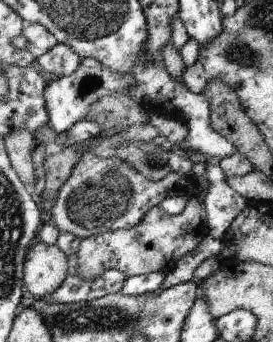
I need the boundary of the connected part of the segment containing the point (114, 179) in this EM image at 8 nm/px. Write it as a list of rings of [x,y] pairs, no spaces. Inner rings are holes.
[[[85,155],[74,165],[70,177],[60,187],[56,201],[47,216],[58,231],[68,231],[83,240],[104,232],[134,227],[166,197],[189,198],[198,194],[199,187],[200,181],[193,174],[180,175],[170,170],[160,181],[150,181],[144,174],[138,173],[129,162]]]

